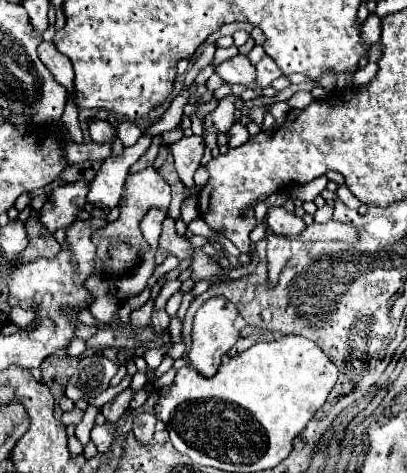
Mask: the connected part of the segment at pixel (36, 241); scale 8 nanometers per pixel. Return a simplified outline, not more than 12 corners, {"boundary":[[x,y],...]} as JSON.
{"boundary":[[27,221],[29,245],[17,263],[55,257],[61,245],[39,225]]}

